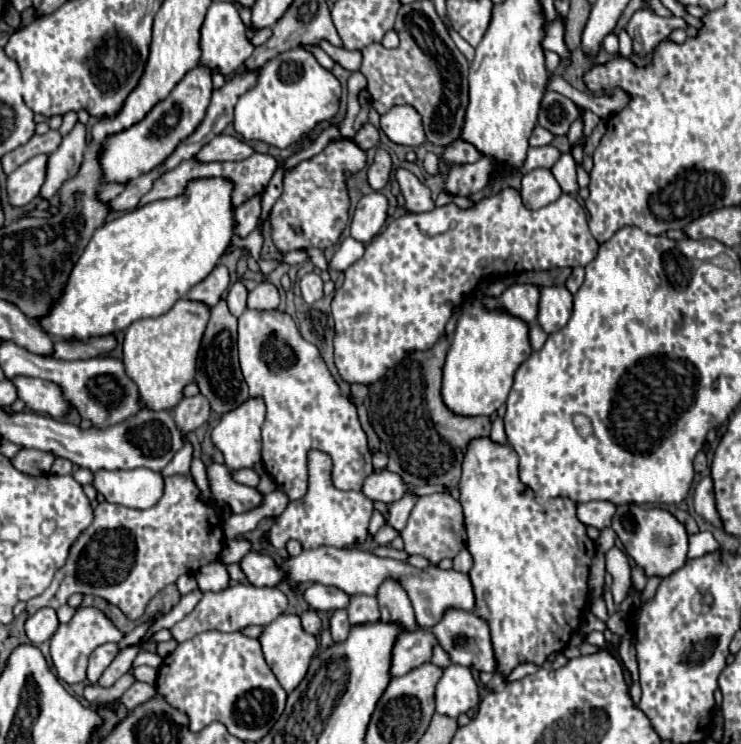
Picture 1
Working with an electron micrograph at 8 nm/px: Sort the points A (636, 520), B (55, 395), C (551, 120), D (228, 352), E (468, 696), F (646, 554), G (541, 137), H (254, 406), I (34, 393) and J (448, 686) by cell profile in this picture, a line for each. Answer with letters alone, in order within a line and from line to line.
A F
B I
C
D
E J
G
H

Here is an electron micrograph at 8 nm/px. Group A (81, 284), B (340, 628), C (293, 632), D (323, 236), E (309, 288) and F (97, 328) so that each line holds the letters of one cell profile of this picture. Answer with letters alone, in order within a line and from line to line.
A F
B
C
D
E

